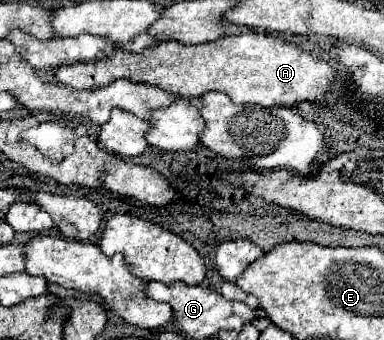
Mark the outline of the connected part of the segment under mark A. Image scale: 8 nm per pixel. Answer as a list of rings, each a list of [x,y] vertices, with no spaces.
[[[249,32],[249,34],[239,34],[239,36],[223,36],[217,42],[207,42],[207,44],[197,44],[197,46],[187,46],[181,42],[173,40],[161,40],[151,48],[145,48],[139,54],[129,54],[123,50],[115,50],[111,58],[95,60],[95,62],[77,62],[69,66],[59,66],[53,72],[55,82],[65,84],[75,90],[89,90],[89,88],[103,88],[119,78],[127,78],[131,82],[139,84],[149,84],[157,86],[165,92],[171,92],[181,98],[189,96],[201,96],[203,92],[211,90],[221,90],[225,92],[235,104],[297,104],[297,102],[313,102],[313,100],[323,100],[329,96],[329,86],[333,84],[337,70],[321,56],[313,56],[311,52],[305,52],[289,42],[269,38],[259,32]]]

